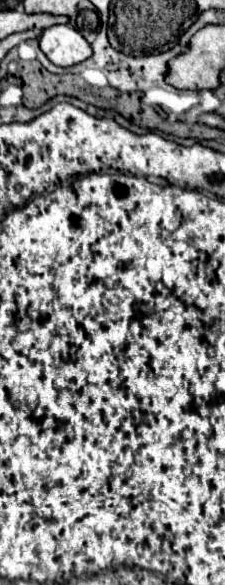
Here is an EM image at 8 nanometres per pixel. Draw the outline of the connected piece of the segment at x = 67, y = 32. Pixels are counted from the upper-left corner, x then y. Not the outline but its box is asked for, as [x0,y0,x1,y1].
[39,24,91,68]

